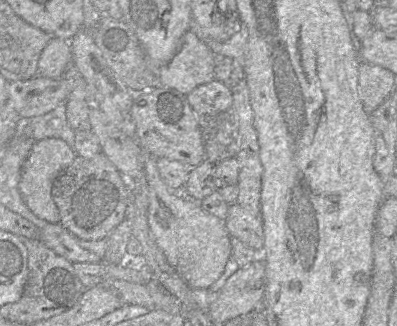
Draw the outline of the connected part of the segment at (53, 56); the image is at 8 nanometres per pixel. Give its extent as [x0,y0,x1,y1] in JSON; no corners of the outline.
[38,38,72,78]

